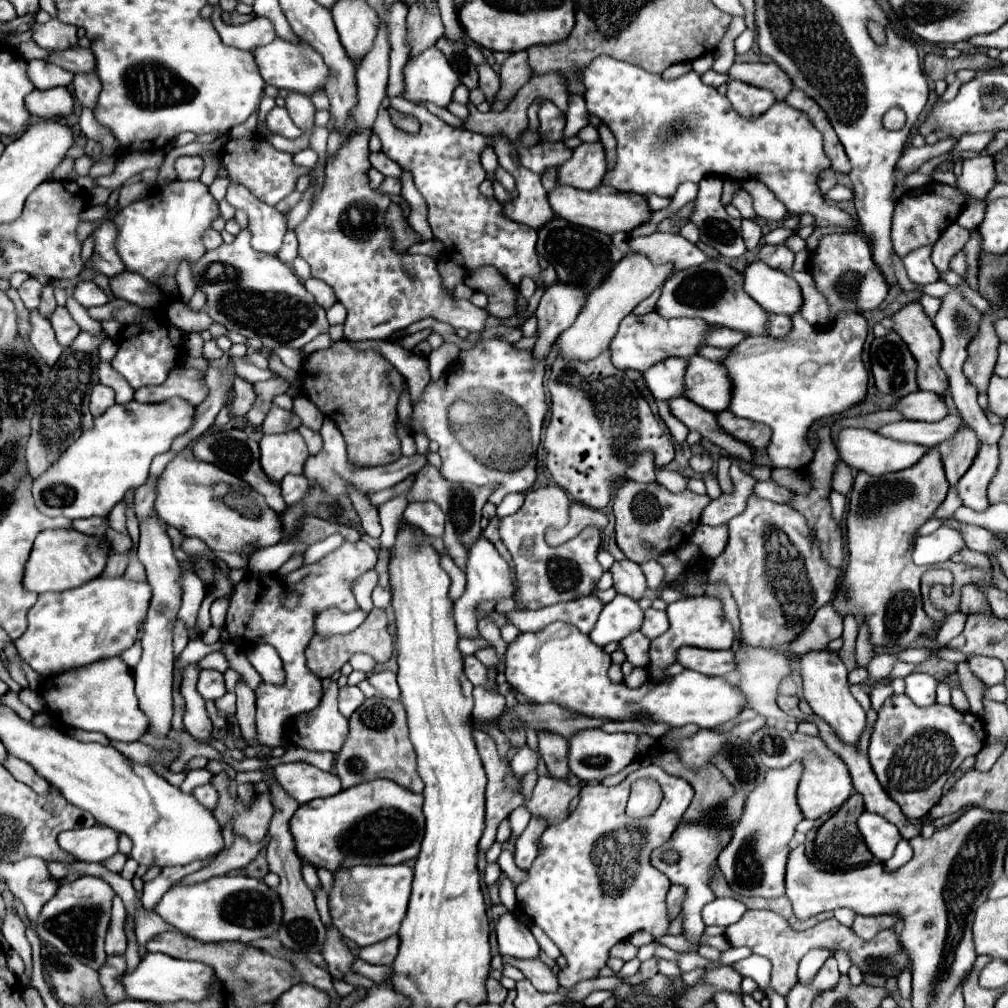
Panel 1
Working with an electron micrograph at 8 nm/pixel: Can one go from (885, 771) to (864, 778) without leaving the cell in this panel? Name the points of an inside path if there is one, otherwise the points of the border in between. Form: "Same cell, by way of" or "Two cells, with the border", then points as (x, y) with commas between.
Two cells, with the border (867, 754), (871, 768), (879, 779), (881, 786), (885, 789), (885, 792), (899, 805), (901, 812), (907, 818), (912, 819), (912, 821), (920, 821)

